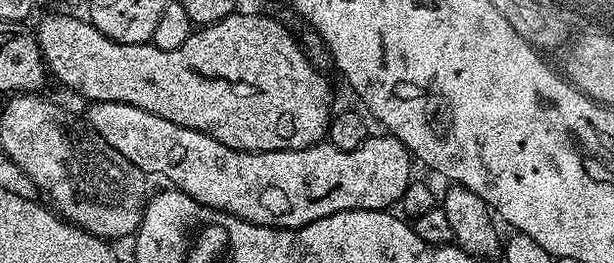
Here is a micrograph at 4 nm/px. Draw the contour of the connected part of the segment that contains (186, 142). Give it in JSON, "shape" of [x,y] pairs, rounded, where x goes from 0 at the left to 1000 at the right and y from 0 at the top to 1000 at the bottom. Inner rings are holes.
{"shape":[[[199,384],[145,388],[142,479],[158,498],[173,551],[192,567],[205,612],[217,620],[236,669],[269,665],[285,722],[316,749],[331,787],[347,787],[370,817],[407,840],[414,856],[435,863],[490,863],[505,856],[524,825],[537,825],[559,802],[629,802],[650,776],[655,734],[661,734],[666,696],[673,692],[671,620],[674,593],[640,513],[607,510],[583,567],[550,567],[542,544],[523,536],[498,567],[477,574],[389,574],[349,536],[322,490],[303,475],[283,475],[270,445],[238,430],[225,399]]]}

